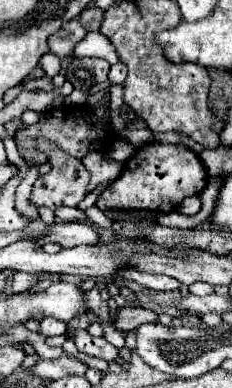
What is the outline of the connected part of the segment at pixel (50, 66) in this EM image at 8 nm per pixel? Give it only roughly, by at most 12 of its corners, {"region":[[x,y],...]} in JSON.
{"region":[[43,54],[39,64],[49,78],[59,74],[61,62],[53,54]]}

